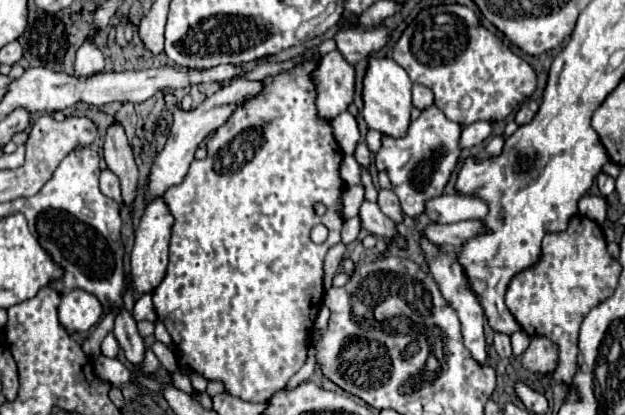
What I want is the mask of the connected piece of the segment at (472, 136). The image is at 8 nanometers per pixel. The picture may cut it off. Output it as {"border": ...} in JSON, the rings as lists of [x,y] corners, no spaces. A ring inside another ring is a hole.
{"border":[[[474,122],[474,124],[468,124],[466,128],[462,128],[460,146],[462,148],[468,148],[468,146],[482,144],[490,134],[492,134],[490,122]]]}

